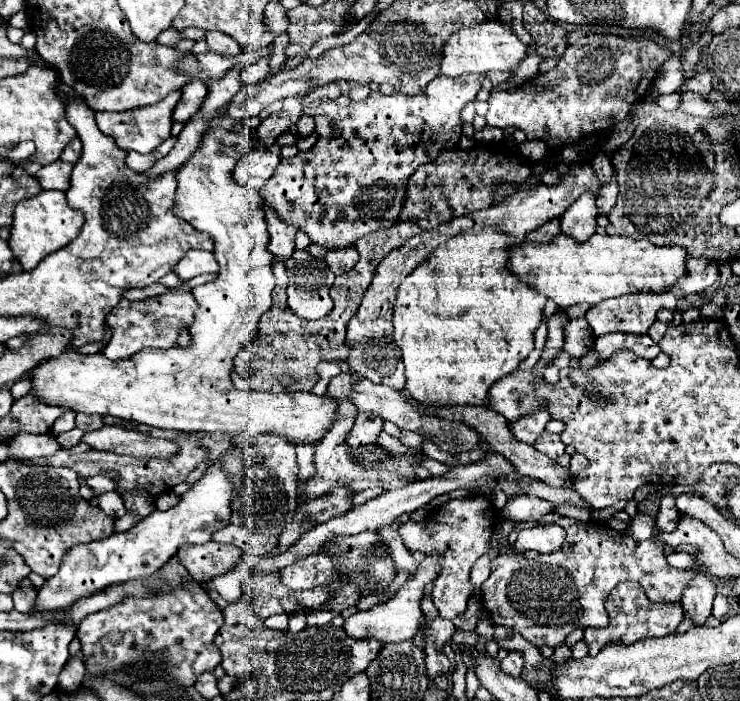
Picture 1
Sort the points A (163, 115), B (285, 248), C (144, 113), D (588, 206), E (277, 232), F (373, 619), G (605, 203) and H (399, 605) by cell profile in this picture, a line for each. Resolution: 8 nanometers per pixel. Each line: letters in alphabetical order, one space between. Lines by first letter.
A C
B E
D
F H
G

